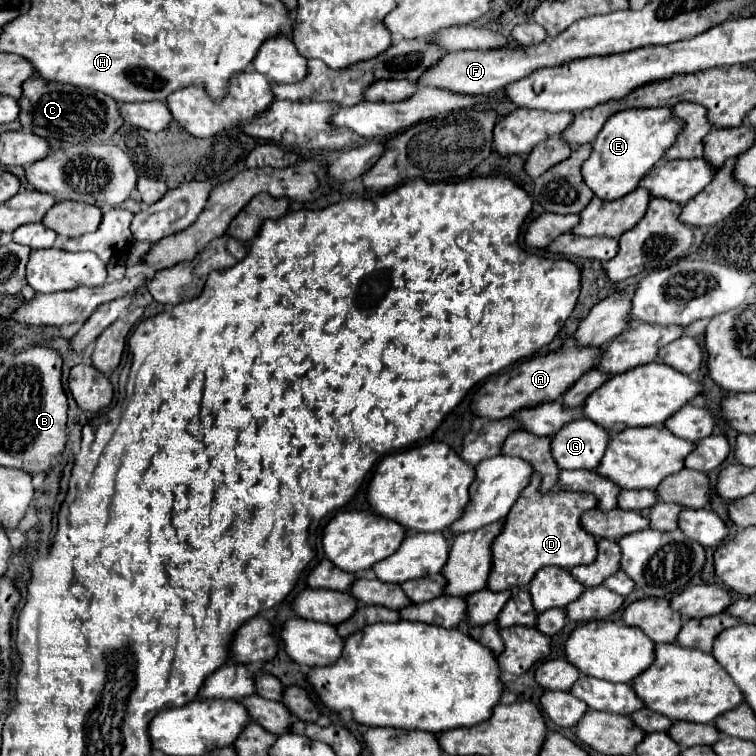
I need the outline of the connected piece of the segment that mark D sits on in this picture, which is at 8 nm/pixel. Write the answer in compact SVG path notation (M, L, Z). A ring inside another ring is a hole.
M534 472L532 482L522 492L520 500L508 514L506 526L502 534L492 544L492 572L488 578L488 588L492 592L502 590L526 590L532 582L534 574L544 566L562 566L574 568L580 564L590 564L598 556L596 538L590 536L582 524L580 516L598 506L598 498L592 492L562 492L552 490L542 494L540 492L542 476Z

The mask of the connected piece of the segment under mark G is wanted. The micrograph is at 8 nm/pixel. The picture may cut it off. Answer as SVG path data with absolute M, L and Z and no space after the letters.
M582 418L560 428L552 440L552 454L558 466L564 470L594 470L598 468L608 442L610 432L606 428Z

